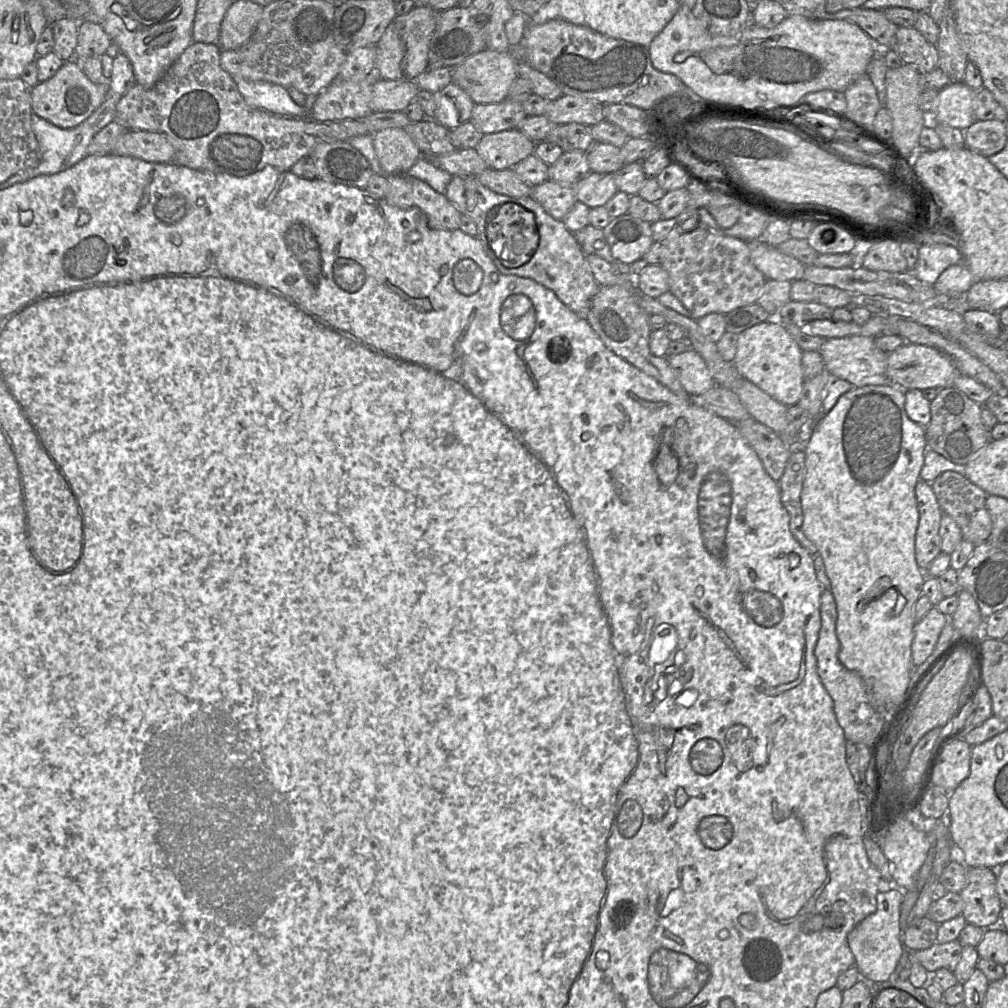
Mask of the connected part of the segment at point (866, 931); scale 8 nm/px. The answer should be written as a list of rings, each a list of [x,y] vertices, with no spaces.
[[[891,889],[878,892],[877,909],[863,919],[847,936],[848,945],[855,958],[855,967],[861,978],[872,985],[883,985],[894,972],[898,961],[904,954],[904,945],[900,941],[900,907],[904,891]]]

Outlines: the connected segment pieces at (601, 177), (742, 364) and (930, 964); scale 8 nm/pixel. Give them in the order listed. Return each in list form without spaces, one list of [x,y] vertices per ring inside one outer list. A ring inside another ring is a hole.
[[[590,172],[574,185],[576,200],[589,208],[604,206],[618,192],[614,173]]]
[[[776,318],[753,325],[738,334],[733,364],[741,376],[787,407],[796,405],[804,384],[802,349]]]
[[[958,939],[944,944],[935,943],[927,949],[910,952],[910,964],[917,962],[929,973],[942,968],[953,972],[960,960],[962,946]]]

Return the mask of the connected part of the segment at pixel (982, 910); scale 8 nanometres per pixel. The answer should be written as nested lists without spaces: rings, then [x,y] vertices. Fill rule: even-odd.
[[[967,868],[966,878],[967,883],[960,892],[966,922],[983,929],[1000,926],[1003,905],[996,892],[996,869]]]

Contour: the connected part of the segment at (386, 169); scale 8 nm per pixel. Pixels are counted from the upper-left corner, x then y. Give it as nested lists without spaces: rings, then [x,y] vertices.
[[[387,128],[373,134],[373,143],[383,174],[406,174],[422,152],[404,128]]]

